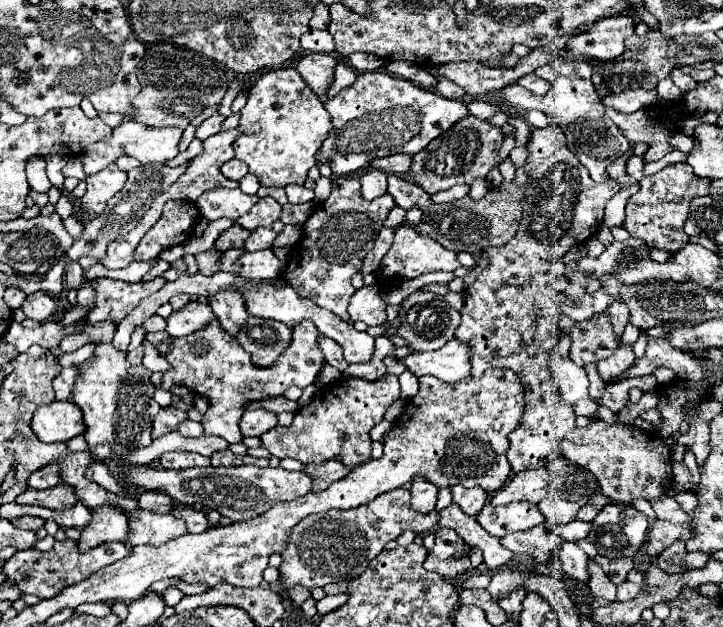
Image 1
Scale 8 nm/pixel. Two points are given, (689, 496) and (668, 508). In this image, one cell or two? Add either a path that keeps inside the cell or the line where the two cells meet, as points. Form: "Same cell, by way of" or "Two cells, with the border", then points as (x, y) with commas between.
Two cells, with the border (674, 497), (676, 502), (681, 506), (682, 510), (684, 510), (684, 512), (688, 514)

